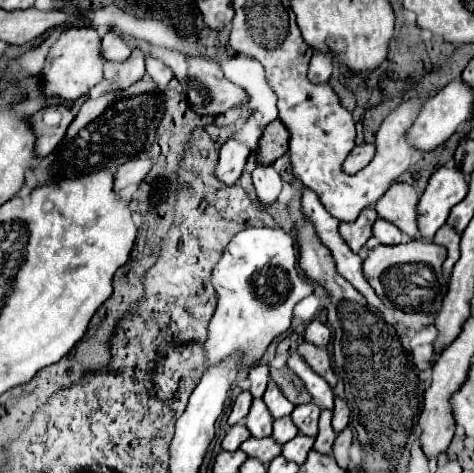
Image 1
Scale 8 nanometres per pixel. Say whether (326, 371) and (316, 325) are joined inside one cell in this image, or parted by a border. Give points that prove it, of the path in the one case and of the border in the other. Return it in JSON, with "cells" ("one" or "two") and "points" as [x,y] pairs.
{"cells":"two","points":[[302,340],[310,342],[311,344],[314,344],[316,347],[327,349]]}

